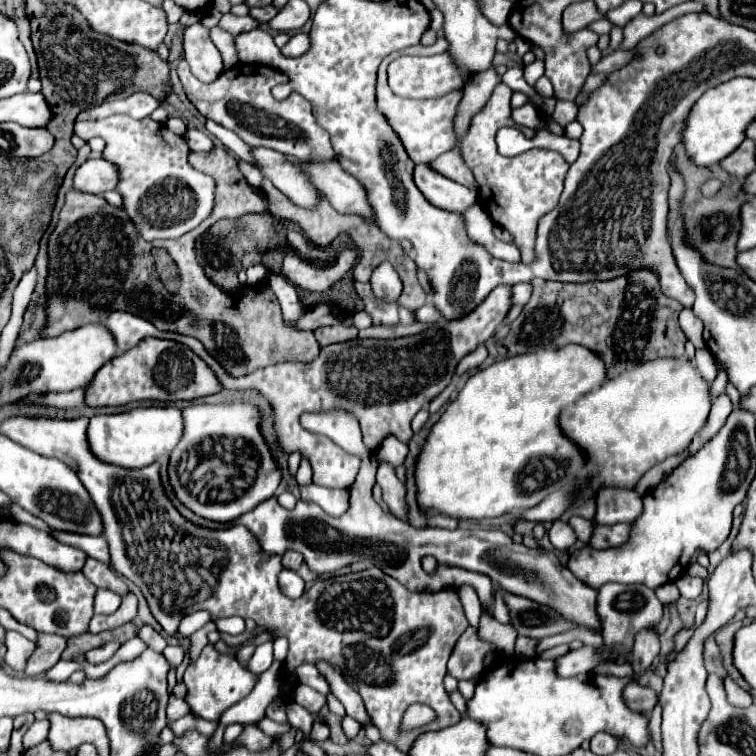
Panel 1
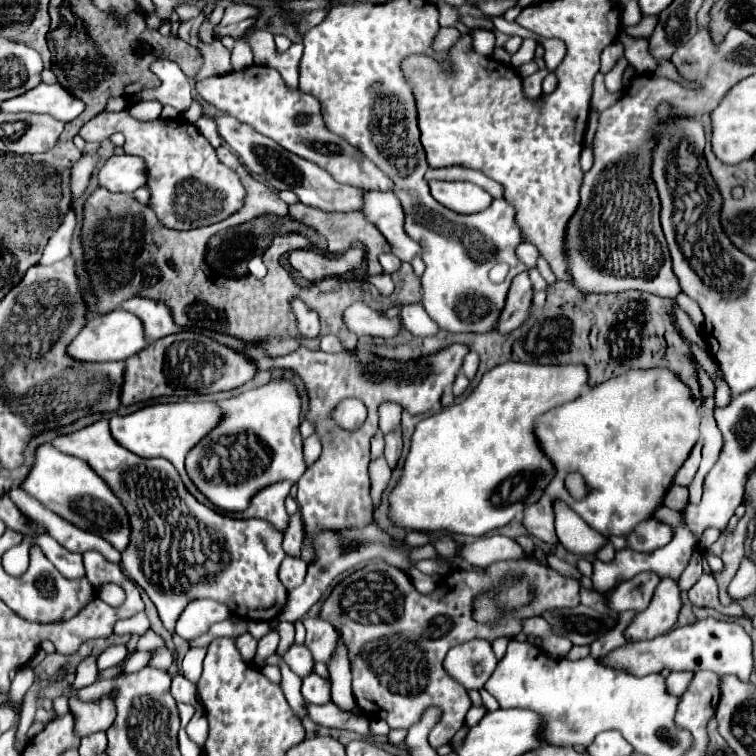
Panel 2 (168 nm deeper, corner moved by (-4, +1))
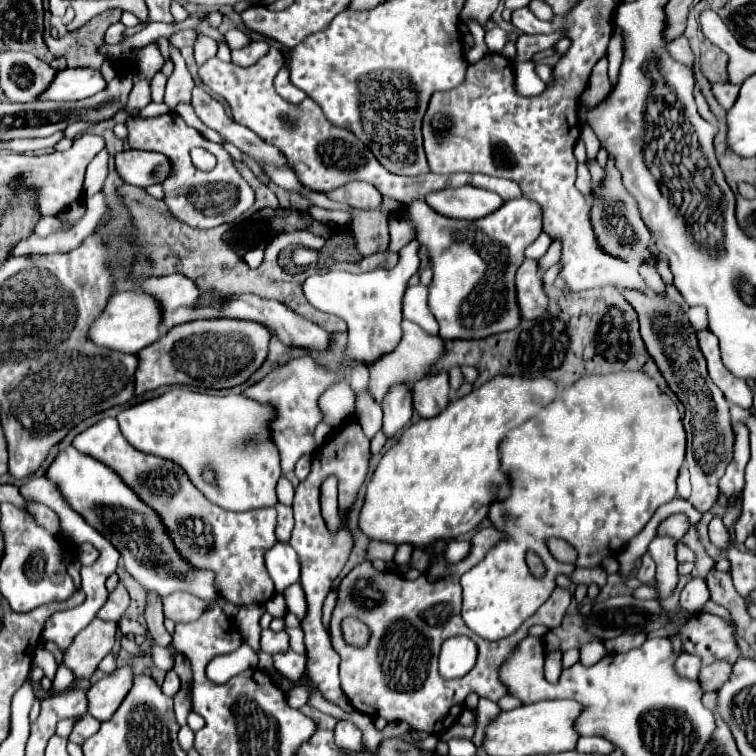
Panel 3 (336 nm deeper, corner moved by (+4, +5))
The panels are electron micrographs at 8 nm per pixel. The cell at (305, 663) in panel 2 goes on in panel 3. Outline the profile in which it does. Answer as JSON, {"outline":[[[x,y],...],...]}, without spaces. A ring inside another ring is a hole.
{"outline":[[[262,630],[262,652],[270,654],[270,656],[276,656],[276,654],[282,654],[284,650],[290,648],[290,638],[288,634],[282,630],[282,632],[272,632],[272,630]]]}

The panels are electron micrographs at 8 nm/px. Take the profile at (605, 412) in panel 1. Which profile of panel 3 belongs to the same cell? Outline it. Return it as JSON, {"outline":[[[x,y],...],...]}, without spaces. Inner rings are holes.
{"outline":[[[624,370],[624,372],[616,372],[616,374],[604,374],[604,376],[588,376],[588,378],[580,378],[576,384],[572,384],[568,390],[564,390],[554,402],[550,402],[548,406],[544,406],[544,410],[540,410],[540,414],[536,414],[534,418],[530,418],[528,422],[512,428],[502,444],[502,462],[504,466],[508,468],[508,474],[512,478],[512,496],[504,502],[496,502],[490,506],[490,514],[488,518],[492,520],[492,524],[498,528],[498,530],[504,530],[506,532],[506,540],[496,544],[484,558],[484,562],[480,562],[478,566],[474,566],[470,572],[466,572],[460,580],[462,584],[462,618],[466,622],[468,628],[472,628],[478,636],[486,638],[486,640],[500,640],[500,638],[506,638],[510,634],[514,634],[520,624],[530,618],[546,600],[548,596],[552,594],[556,582],[554,578],[558,574],[566,574],[570,576],[574,572],[576,566],[600,566],[600,560],[604,556],[610,556],[610,554],[616,554],[620,552],[628,542],[630,538],[634,538],[646,524],[648,520],[652,518],[652,514],[656,512],[658,506],[670,502],[674,496],[676,496],[676,476],[678,476],[678,470],[682,468],[682,462],[684,462],[684,454],[686,454],[686,432],[684,432],[684,424],[682,424],[682,416],[676,408],[676,404],[670,400],[668,394],[664,394],[658,384],[648,378],[646,372],[642,370]],[[548,538],[562,538],[566,540],[568,544],[572,544],[578,552],[578,558],[576,558],[576,564],[562,564],[558,562],[550,550],[548,550]],[[526,550],[532,550],[536,554],[540,554],[542,562],[544,562],[544,576],[536,578],[534,574],[530,574],[528,570],[528,564],[526,564]]]}

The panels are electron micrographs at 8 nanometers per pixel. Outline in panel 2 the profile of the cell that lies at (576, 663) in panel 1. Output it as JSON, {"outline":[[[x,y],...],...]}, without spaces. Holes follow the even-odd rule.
{"outline":[[[704,618],[696,620],[692,624],[674,628],[654,640],[648,642],[628,642],[626,646],[610,652],[608,656],[600,658],[600,662],[608,662],[608,666],[620,666],[626,670],[632,670],[632,674],[652,674],[662,672],[664,668],[672,672],[680,670],[710,670],[719,677],[726,674],[734,674],[738,678],[748,680],[752,672],[752,638],[746,634],[746,630],[738,622],[726,622],[716,618]]]}

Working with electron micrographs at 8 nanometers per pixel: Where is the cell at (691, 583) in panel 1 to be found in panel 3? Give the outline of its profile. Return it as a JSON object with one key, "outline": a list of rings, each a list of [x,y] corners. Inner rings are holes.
{"outline":[[[702,576],[692,578],[692,580],[684,586],[684,590],[682,590],[682,594],[680,594],[680,606],[682,606],[684,610],[692,612],[692,614],[698,612],[700,606],[704,606],[704,602],[708,602],[708,600],[710,600],[710,594],[708,594],[708,586],[706,586],[706,582],[704,582]]]}

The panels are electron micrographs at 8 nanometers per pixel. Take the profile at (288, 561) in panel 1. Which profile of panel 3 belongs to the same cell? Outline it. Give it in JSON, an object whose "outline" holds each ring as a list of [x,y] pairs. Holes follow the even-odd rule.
{"outline":[[[276,504],[278,512],[278,526],[276,526],[276,538],[278,542],[288,542],[294,530],[294,518],[292,518],[292,508],[284,504]]]}

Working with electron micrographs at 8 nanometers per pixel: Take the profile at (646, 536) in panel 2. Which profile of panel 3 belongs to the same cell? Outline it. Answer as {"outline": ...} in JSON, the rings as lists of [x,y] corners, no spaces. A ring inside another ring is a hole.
{"outline":[[[672,514],[664,522],[660,522],[660,526],[656,530],[656,536],[668,534],[670,538],[680,540],[688,532],[688,528],[690,528],[690,522],[688,522],[688,518],[684,514]]]}

